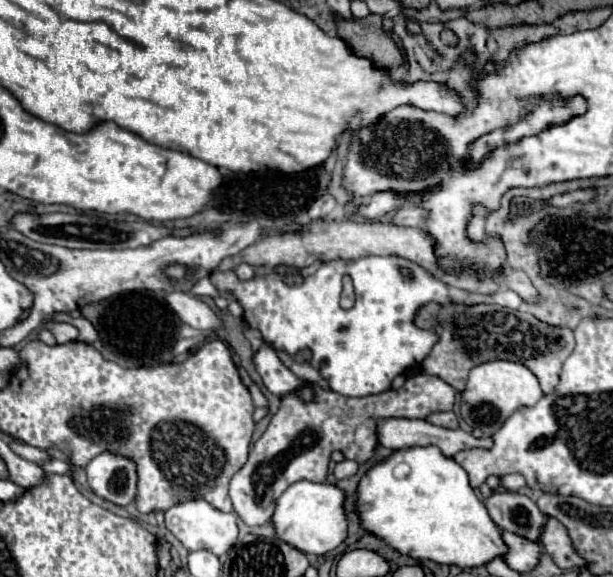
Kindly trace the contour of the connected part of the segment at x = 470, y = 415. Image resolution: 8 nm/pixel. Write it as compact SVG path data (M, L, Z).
M489 361L471 369L467 389L461 395L461 417L471 427L479 427L485 435L493 435L517 409L535 405L541 397L543 393L539 381L525 365L511 361Z

